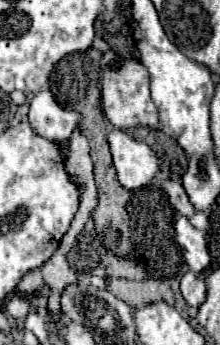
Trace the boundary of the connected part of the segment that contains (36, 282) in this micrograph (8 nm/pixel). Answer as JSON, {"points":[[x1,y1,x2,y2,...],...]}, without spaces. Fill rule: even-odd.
{"points":[[34,269,34,271,30,271,30,273,26,273,24,277,22,277,22,281,20,281,20,285,18,285,18,293,22,293,22,295,32,295,32,293,36,293,38,289,42,287,42,273,38,271,38,269]]}

